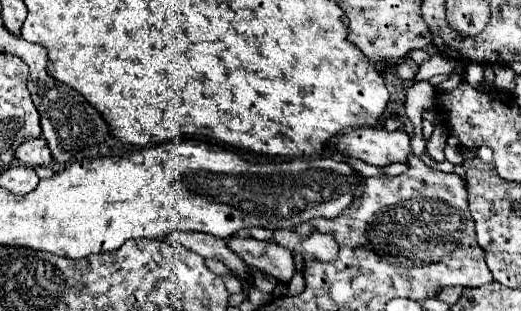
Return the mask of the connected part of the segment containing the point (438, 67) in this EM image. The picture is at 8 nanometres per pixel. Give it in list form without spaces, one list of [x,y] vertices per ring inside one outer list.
[[[435,55],[431,59],[427,59],[421,67],[419,67],[419,73],[413,81],[419,81],[419,79],[429,79],[431,75],[441,75],[441,73],[453,73],[455,69],[455,61],[449,61],[449,59],[443,59],[441,55]]]

